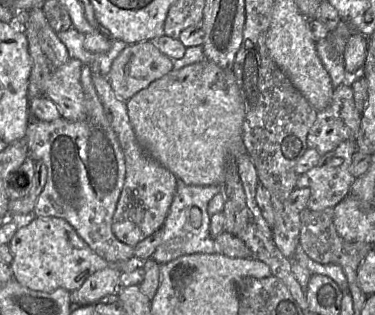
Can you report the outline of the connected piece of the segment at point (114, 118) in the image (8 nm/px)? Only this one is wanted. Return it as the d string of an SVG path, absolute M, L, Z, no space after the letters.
M94 74L92 81L125 159L125 181L112 218L112 232L119 241L134 247L163 226L176 191L177 178L141 147L130 123L126 102L115 95L108 77Z

